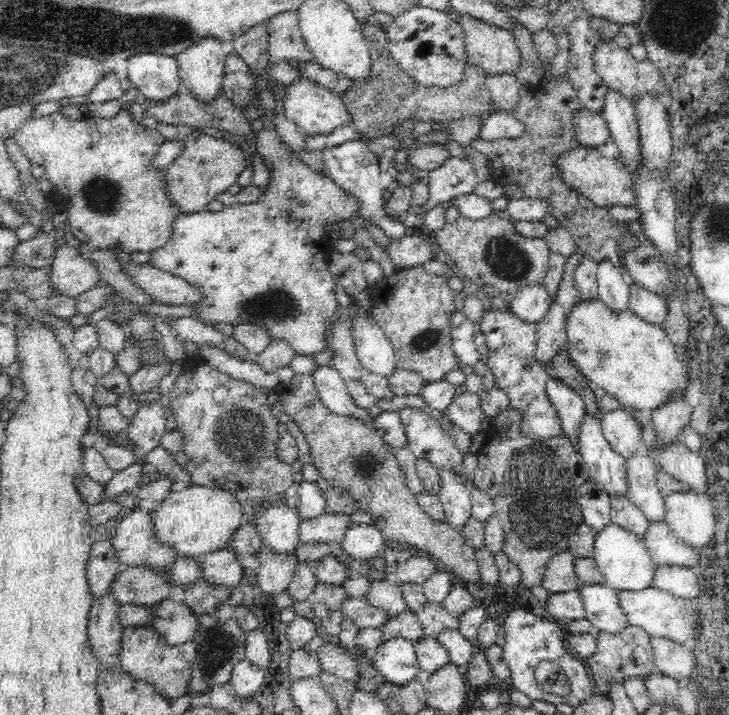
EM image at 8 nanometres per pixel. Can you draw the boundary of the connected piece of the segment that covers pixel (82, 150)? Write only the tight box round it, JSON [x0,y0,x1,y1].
[12,108,182,252]

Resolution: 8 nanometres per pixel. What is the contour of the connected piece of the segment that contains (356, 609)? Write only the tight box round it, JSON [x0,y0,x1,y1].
[340,597,390,629]

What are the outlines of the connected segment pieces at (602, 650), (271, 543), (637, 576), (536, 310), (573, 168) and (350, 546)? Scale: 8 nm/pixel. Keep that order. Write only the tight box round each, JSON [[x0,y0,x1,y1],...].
[[584,626,657,694],[253,503,300,553],[593,522,657,592],[509,283,552,324],[556,145,634,207],[340,523,386,564]]

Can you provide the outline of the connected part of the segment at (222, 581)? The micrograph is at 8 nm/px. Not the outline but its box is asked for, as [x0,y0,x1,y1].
[198,548,243,587]

